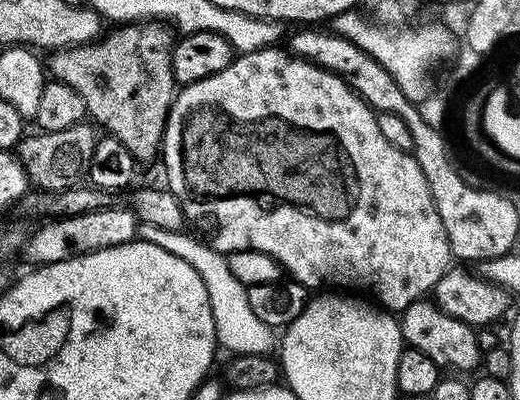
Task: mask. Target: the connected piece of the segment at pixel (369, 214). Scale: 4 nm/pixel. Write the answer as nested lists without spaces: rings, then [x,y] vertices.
[[[271,46],[235,55],[232,63],[220,70],[220,74],[187,84],[175,95],[174,105],[166,115],[166,128],[162,131],[160,161],[166,167],[165,183],[180,202],[187,221],[195,224],[205,243],[218,252],[229,254],[249,248],[260,250],[271,256],[289,279],[308,290],[349,290],[354,294],[365,294],[386,310],[401,310],[409,304],[415,304],[433,293],[436,282],[440,282],[442,275],[452,267],[444,222],[440,222],[440,214],[436,214],[432,190],[428,190],[428,178],[424,178],[424,170],[420,170],[414,155],[396,150],[392,142],[385,140],[384,134],[380,134],[374,109],[364,103],[339,76],[324,70],[319,64],[309,64],[289,51],[281,52],[280,49]]]

